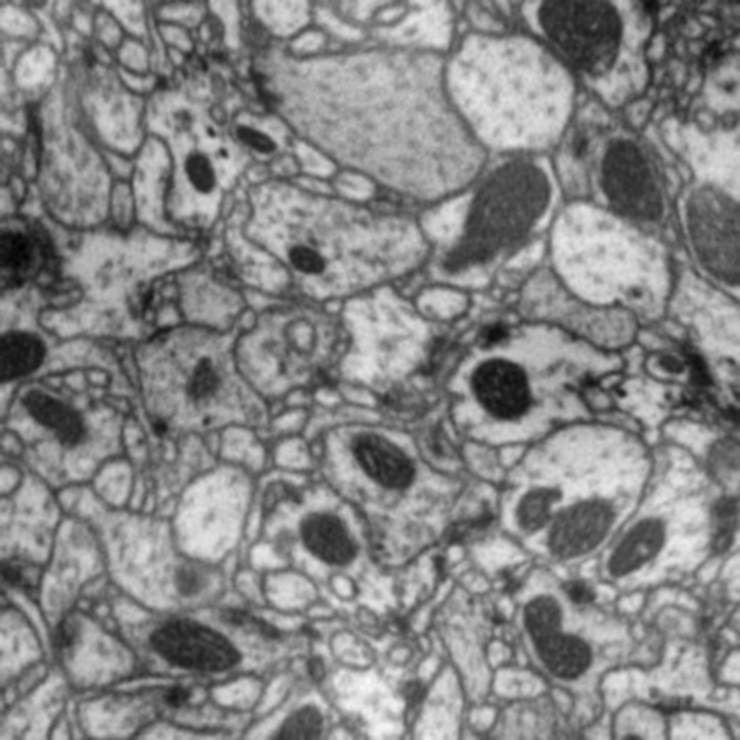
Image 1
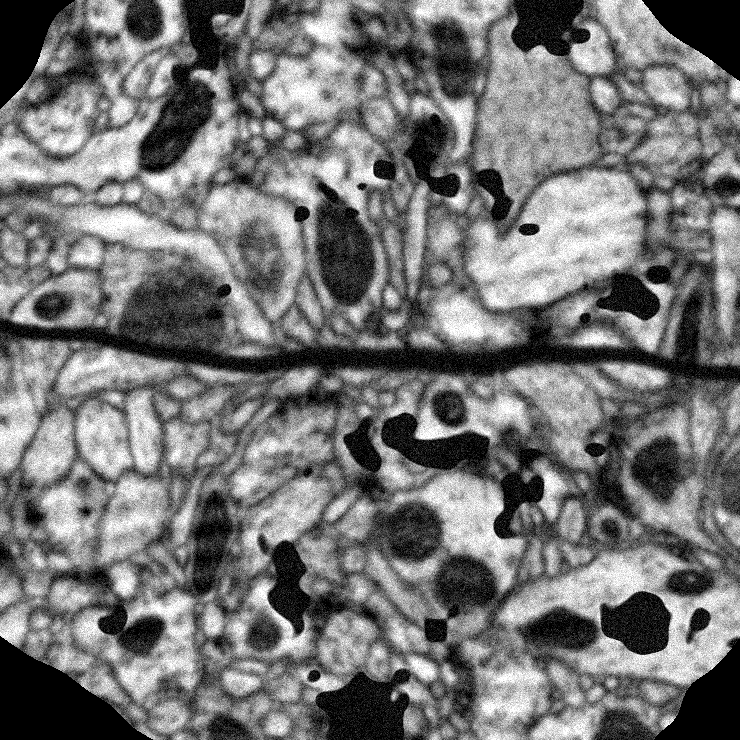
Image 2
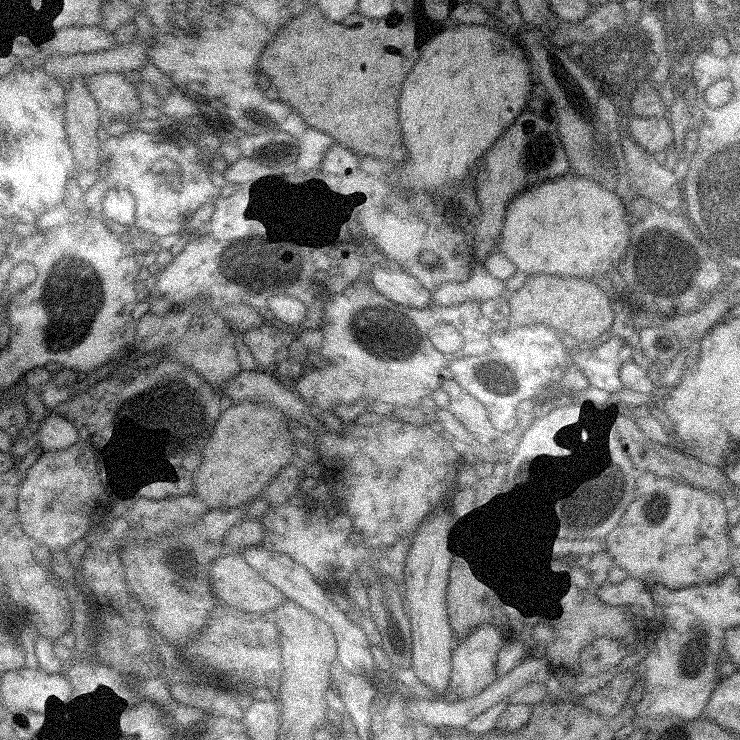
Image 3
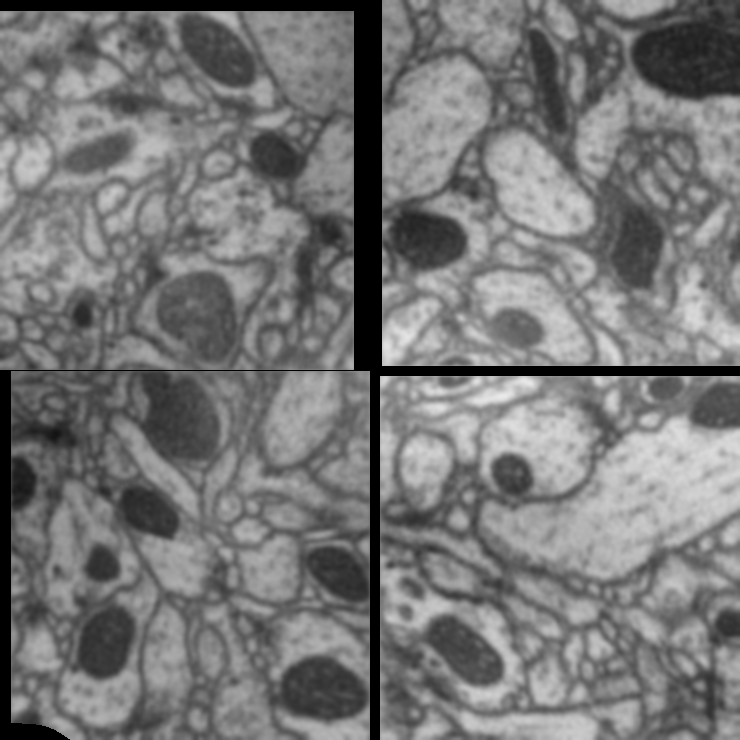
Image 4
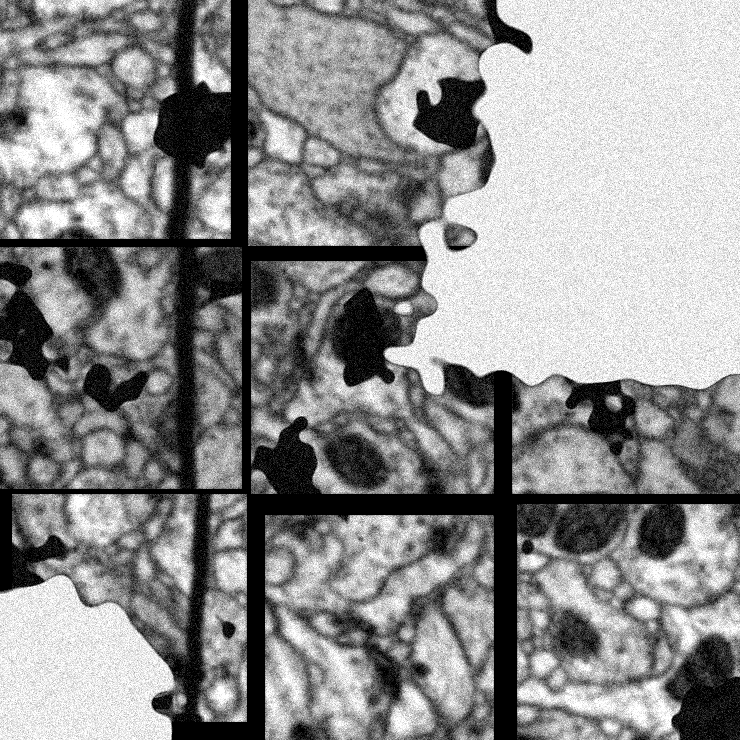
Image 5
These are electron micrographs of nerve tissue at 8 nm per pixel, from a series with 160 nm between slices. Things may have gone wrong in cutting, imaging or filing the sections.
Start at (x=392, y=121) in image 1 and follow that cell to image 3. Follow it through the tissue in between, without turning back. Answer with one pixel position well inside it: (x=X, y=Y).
(x=353, y=78)

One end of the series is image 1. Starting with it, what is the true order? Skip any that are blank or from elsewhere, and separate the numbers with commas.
1, 5, 3, 2, 4

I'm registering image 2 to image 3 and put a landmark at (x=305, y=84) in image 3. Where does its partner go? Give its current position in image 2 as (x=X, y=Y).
(x=511, y=88)

